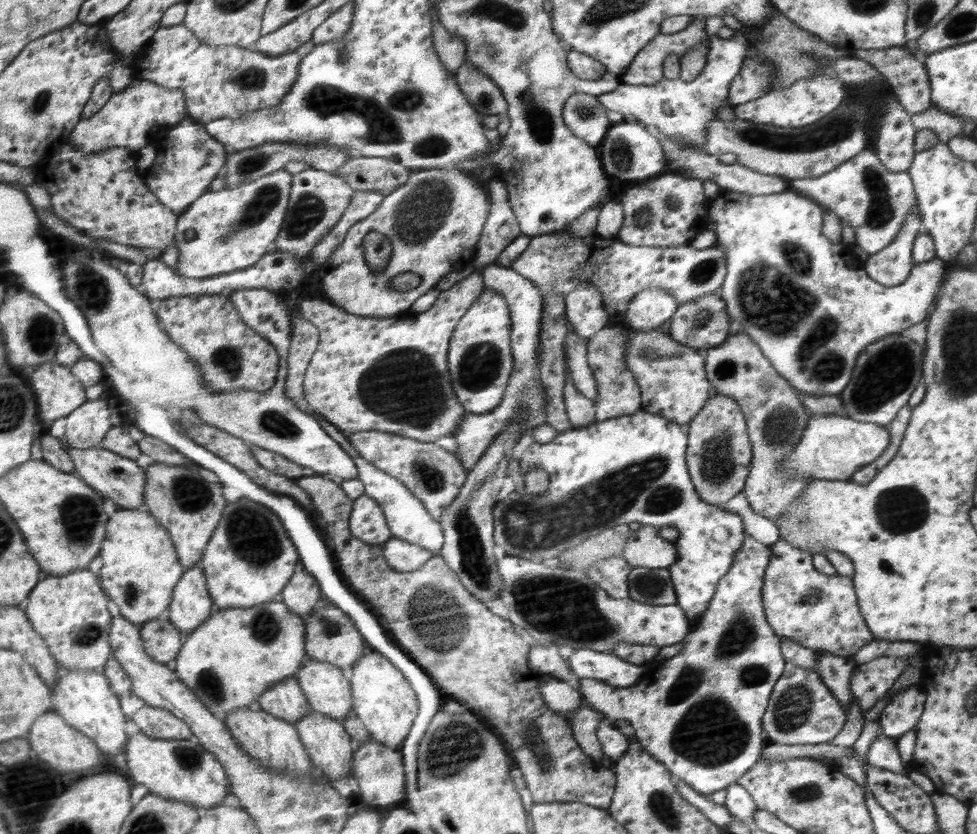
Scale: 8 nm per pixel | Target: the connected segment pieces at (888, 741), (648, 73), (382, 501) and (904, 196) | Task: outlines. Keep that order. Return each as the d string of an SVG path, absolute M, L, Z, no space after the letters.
M884 733L874 736L866 756L871 765L895 773L908 774L902 766L901 758L895 745L895 738L887 737Z
M696 17L688 27L674 34L659 34L636 58L625 75L615 77L615 85L656 84L663 79L663 66L670 55L684 56L696 44L709 40L704 29L706 18Z
M318 422L320 422L321 428L324 429L334 441L338 442L338 445L356 461L357 468L360 472L358 479L364 484L365 494L378 501L386 517L388 528L391 530L393 536L407 540L411 542L411 544L416 544L416 546L420 546L420 548L432 552L432 556L440 556L440 550L442 550L442 546L444 546L444 535L441 524L428 514L422 501L418 500L418 498L397 479L385 474L382 470L378 470L371 462L368 462L356 453L356 450L352 448L352 444L348 442L348 439L342 435L342 432L340 432L334 424L330 425L330 422Z
M874 148L853 156L826 175L805 179L792 179L794 191L817 200L846 223L850 223L855 232L855 243L868 254L876 254L894 242L900 234L910 212L919 209L916 189L912 177L907 172L890 172L882 164Z

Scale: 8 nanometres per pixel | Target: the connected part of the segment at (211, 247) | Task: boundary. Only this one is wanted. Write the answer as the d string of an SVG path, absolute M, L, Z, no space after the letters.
M281 169L237 187L207 189L177 220L179 257L174 272L188 278L225 275L252 267L264 258L284 222L293 175Z

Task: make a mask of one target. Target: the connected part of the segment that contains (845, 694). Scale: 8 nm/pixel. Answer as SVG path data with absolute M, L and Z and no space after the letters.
M814 650L818 655L818 667L816 670L821 673L822 679L830 690L833 690L834 697L837 697L846 709L849 708L851 702L850 679L853 670L856 668L854 662L848 664L848 660L844 656L834 656Z

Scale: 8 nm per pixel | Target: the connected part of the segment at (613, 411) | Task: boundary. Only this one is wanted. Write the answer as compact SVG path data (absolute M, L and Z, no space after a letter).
M607 324L587 341L587 363L597 382L598 396L594 400L596 421L603 422L642 410L641 387L625 363L627 332L622 327Z

